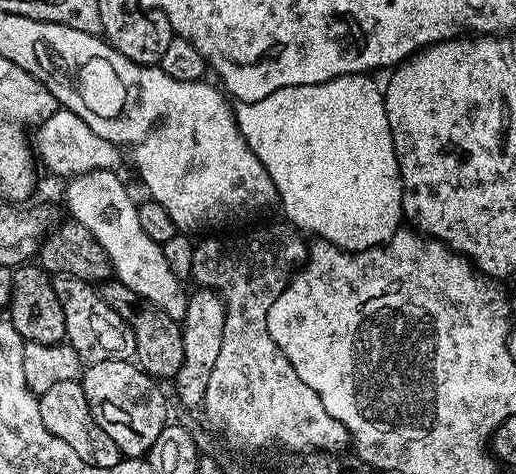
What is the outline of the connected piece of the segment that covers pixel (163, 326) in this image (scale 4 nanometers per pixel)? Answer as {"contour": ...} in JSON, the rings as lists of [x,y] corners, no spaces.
{"contour":[[[117,280],[107,281],[100,291],[104,300],[113,306],[125,321],[130,323],[130,328],[136,338],[135,357],[140,369],[150,377],[162,382],[165,382],[164,380],[169,376],[170,379],[177,377],[184,362],[184,342],[179,321],[164,314],[156,305],[140,298],[133,290]]]}

